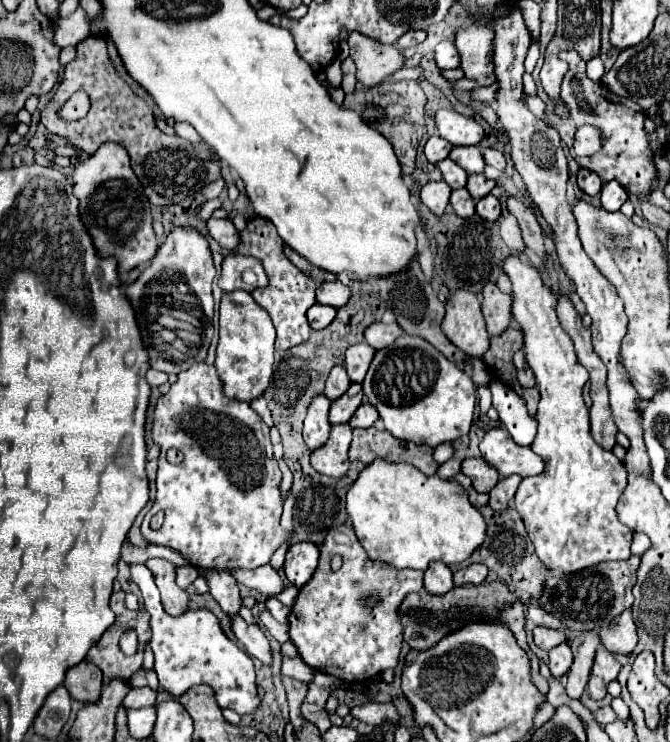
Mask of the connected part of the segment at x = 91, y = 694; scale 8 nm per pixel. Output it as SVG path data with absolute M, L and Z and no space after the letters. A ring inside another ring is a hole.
M79 662L69 668L63 680L63 686L69 690L71 698L81 702L97 702L101 694L101 670L89 662Z

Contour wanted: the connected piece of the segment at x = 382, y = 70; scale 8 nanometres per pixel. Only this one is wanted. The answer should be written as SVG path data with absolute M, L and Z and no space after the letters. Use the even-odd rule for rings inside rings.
M357 32L351 34L347 42L351 52L349 56L357 66L357 80L367 88L381 84L405 64L405 56L395 46L383 46L377 40Z

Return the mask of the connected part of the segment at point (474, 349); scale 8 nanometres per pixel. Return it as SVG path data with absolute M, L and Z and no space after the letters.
M457 290L447 300L447 312L441 328L445 336L471 358L481 360L485 350L489 350L489 334L481 314L481 302L473 292Z

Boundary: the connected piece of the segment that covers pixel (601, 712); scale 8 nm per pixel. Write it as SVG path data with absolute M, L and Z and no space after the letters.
M605 706L605 708L599 708L599 710L595 710L595 722L597 724L611 724L612 722L615 722L617 720L617 714L613 712L613 708L611 706Z

